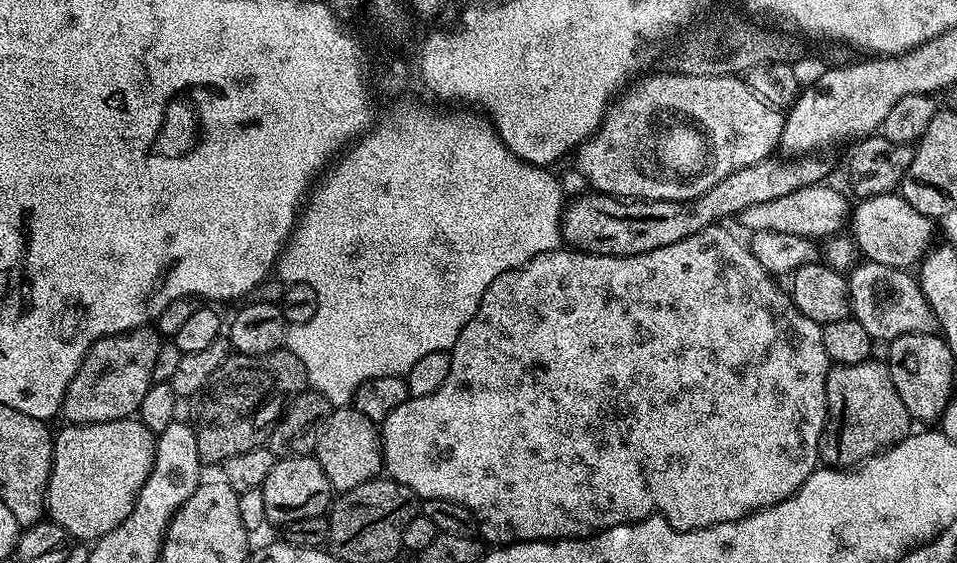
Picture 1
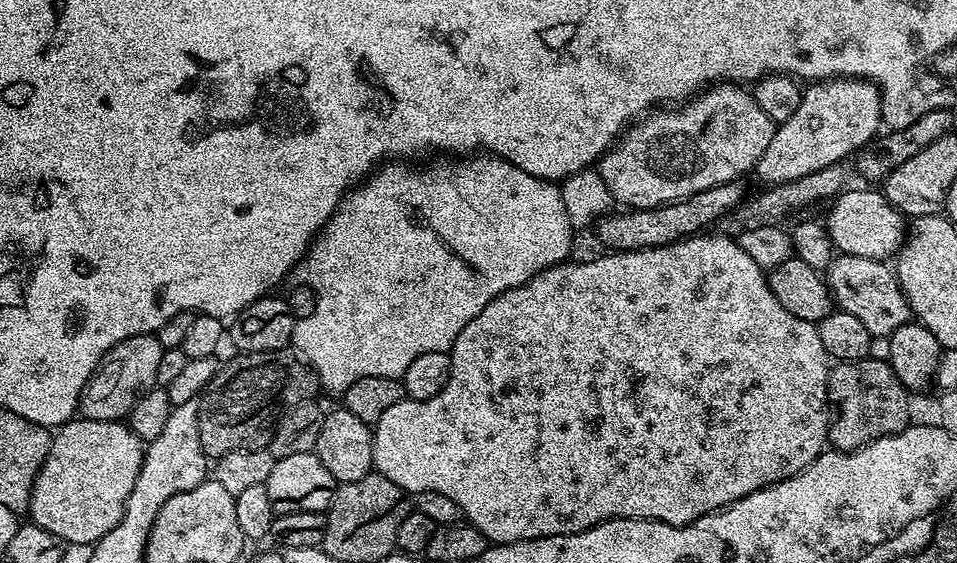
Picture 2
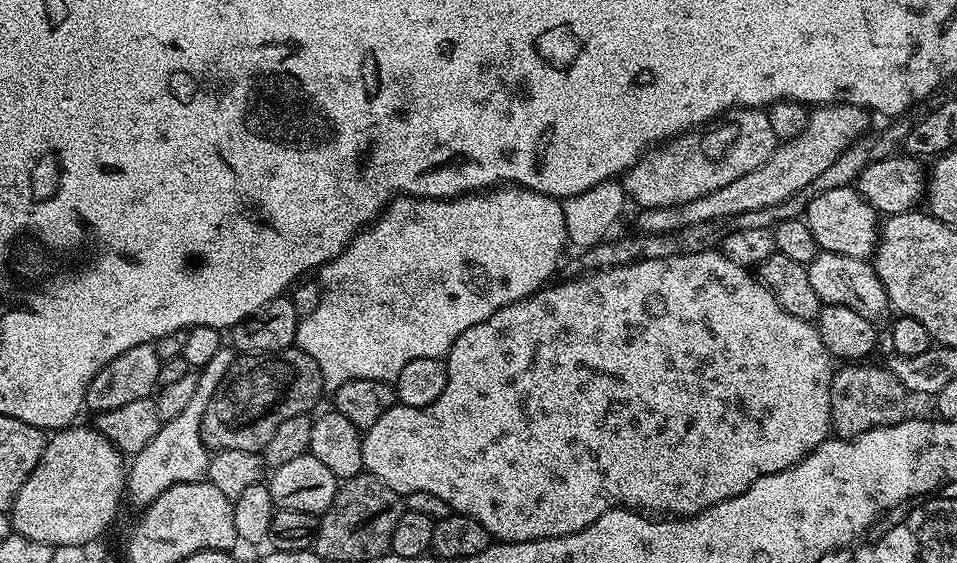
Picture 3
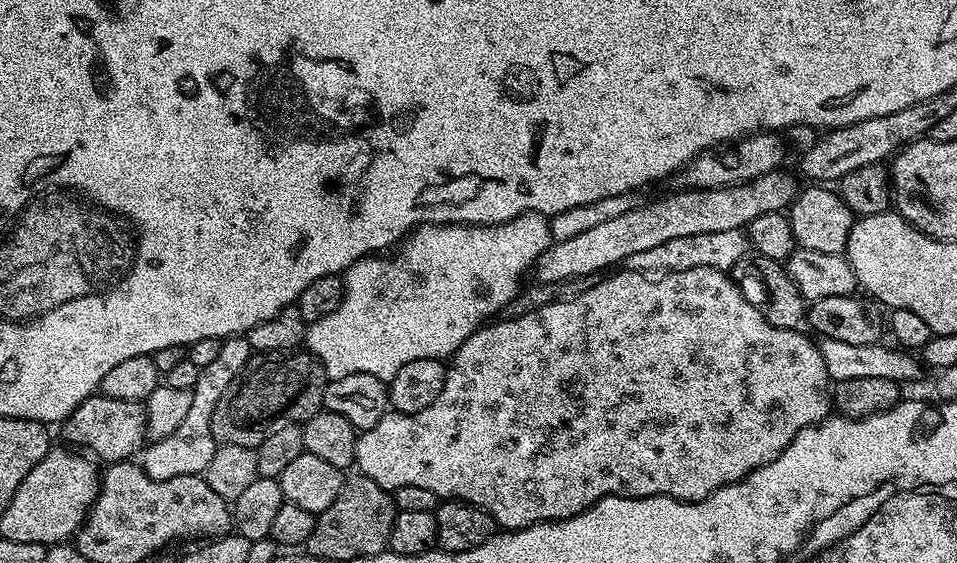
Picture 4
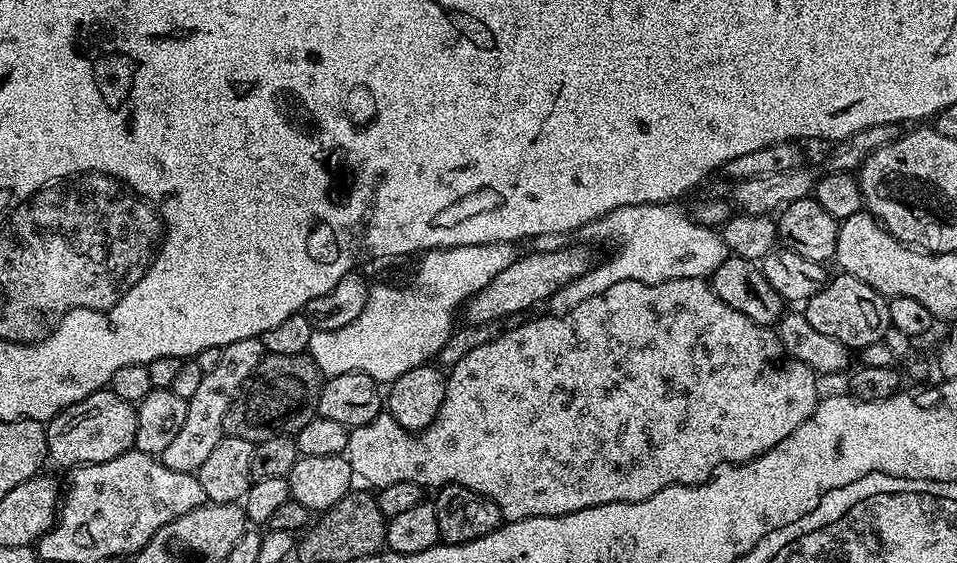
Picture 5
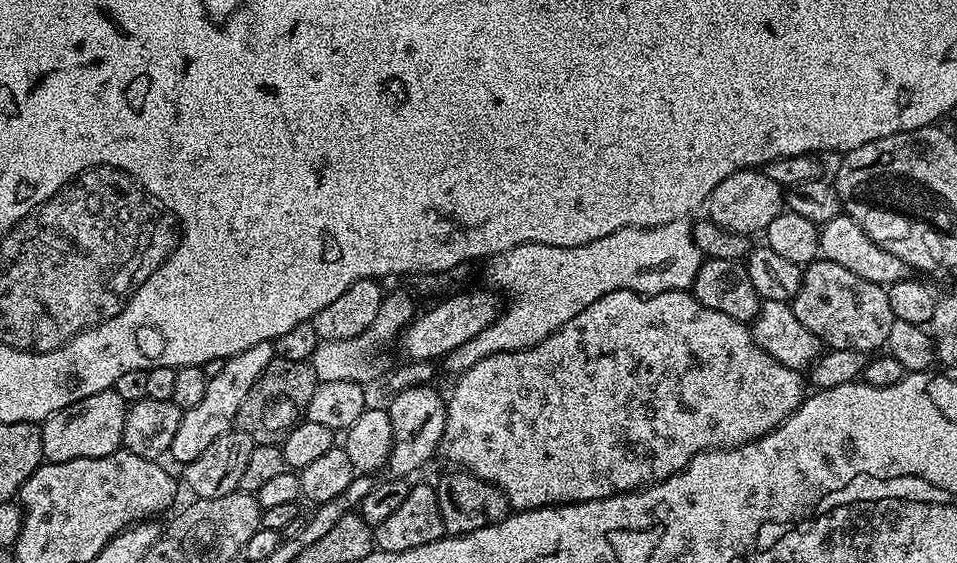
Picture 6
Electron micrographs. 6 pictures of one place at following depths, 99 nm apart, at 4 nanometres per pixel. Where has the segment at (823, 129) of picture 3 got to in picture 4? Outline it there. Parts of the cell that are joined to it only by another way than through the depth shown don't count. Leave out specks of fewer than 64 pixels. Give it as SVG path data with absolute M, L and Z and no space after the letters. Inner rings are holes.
M785 170L762 174L742 184L728 184L724 188L690 188L679 190L673 196L641 203L618 218L610 218L599 226L590 226L574 238L557 240L537 259L534 276L542 283L562 283L580 276L603 273L615 269L623 260L631 261L654 246L674 242L674 238L686 238L690 234L715 234L721 230L747 229L754 218L771 212L784 212L798 195L797 177Z

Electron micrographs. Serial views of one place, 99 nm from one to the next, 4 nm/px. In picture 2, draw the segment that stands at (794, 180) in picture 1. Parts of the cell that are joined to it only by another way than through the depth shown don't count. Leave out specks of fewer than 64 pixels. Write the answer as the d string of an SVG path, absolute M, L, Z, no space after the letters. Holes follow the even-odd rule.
M731 180L718 186L710 186L710 190L702 190L684 200L661 204L658 208L613 211L599 217L594 232L600 235L601 242L608 250L636 252L639 248L661 248L663 244L672 244L686 236L703 233L707 224L715 225L729 212L734 211L746 196L742 185L740 180Z

